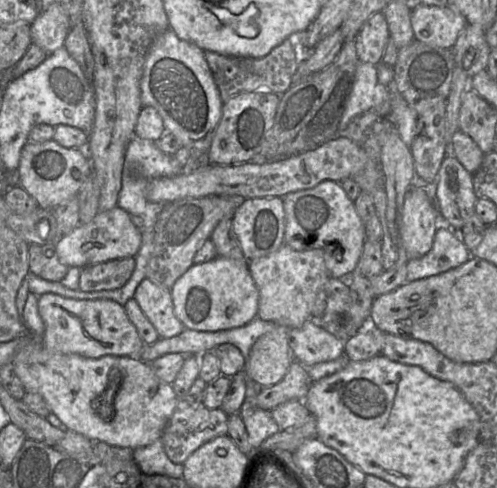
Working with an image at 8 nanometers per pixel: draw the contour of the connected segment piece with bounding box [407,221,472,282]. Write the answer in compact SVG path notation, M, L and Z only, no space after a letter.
M442 221L431 250L421 258L408 261L407 282L445 273L463 265L471 257L459 234Z

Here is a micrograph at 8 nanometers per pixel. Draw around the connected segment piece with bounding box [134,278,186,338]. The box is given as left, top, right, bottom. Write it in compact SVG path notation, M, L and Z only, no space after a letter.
M145 278L138 285L134 298L160 338L174 337L186 329L175 315L171 289Z

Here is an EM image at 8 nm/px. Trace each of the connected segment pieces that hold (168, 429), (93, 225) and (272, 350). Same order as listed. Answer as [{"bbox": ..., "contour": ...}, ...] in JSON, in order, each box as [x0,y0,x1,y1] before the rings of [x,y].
[{"bbox":[161,400,227,464],"contour":[[[180,400],[161,436],[164,450],[169,459],[176,464],[183,464],[186,459],[203,444],[216,437],[227,435],[227,415],[221,408],[209,409],[203,402],[189,403]]]},{"bbox":[56,205,143,267],"contour":[[[118,205],[98,212],[92,221],[79,224],[56,243],[59,260],[68,267],[86,267],[109,260],[135,257],[142,244],[143,234],[133,224],[131,215]]]},{"bbox":[244,325,294,387],"contour":[[[278,325],[263,334],[251,348],[244,374],[260,387],[279,383],[287,374],[294,361],[288,343],[288,330]]]}]

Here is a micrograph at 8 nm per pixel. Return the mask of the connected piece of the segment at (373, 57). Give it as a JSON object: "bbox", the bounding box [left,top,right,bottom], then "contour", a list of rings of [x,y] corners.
{"bbox":[356,12,389,64],"contour":[[[383,12],[373,14],[356,37],[357,55],[360,62],[380,64],[389,40],[388,23]]]}

